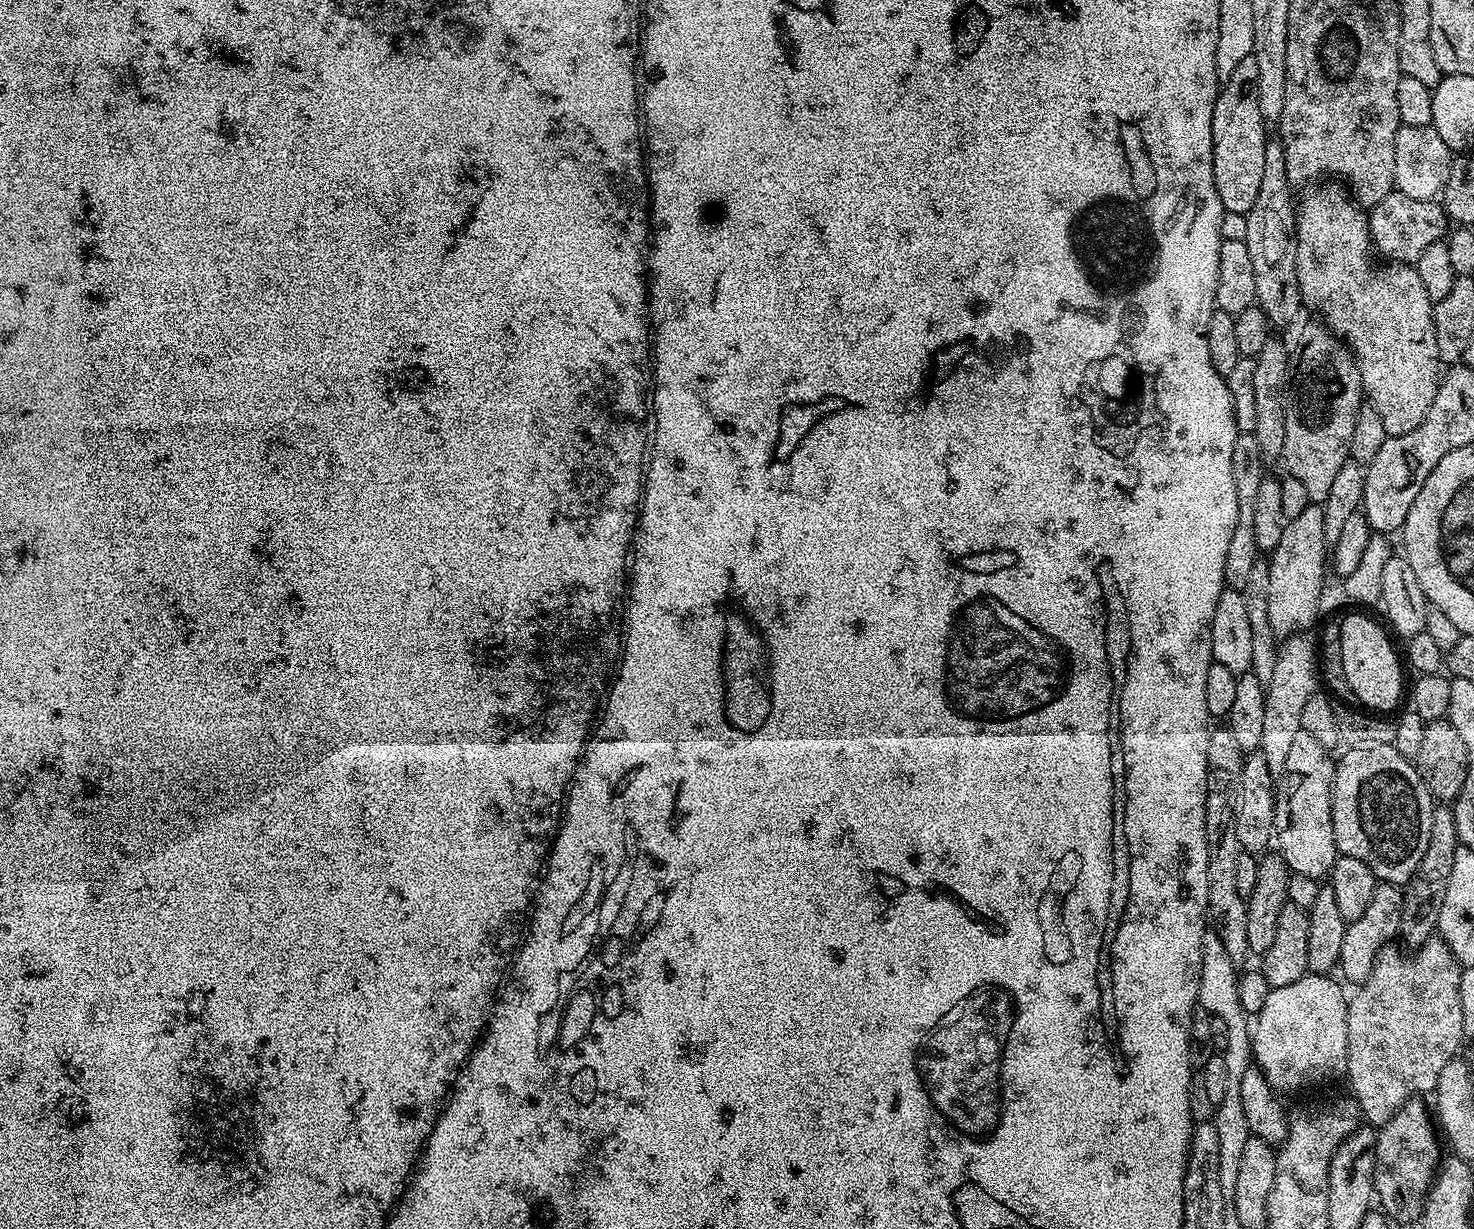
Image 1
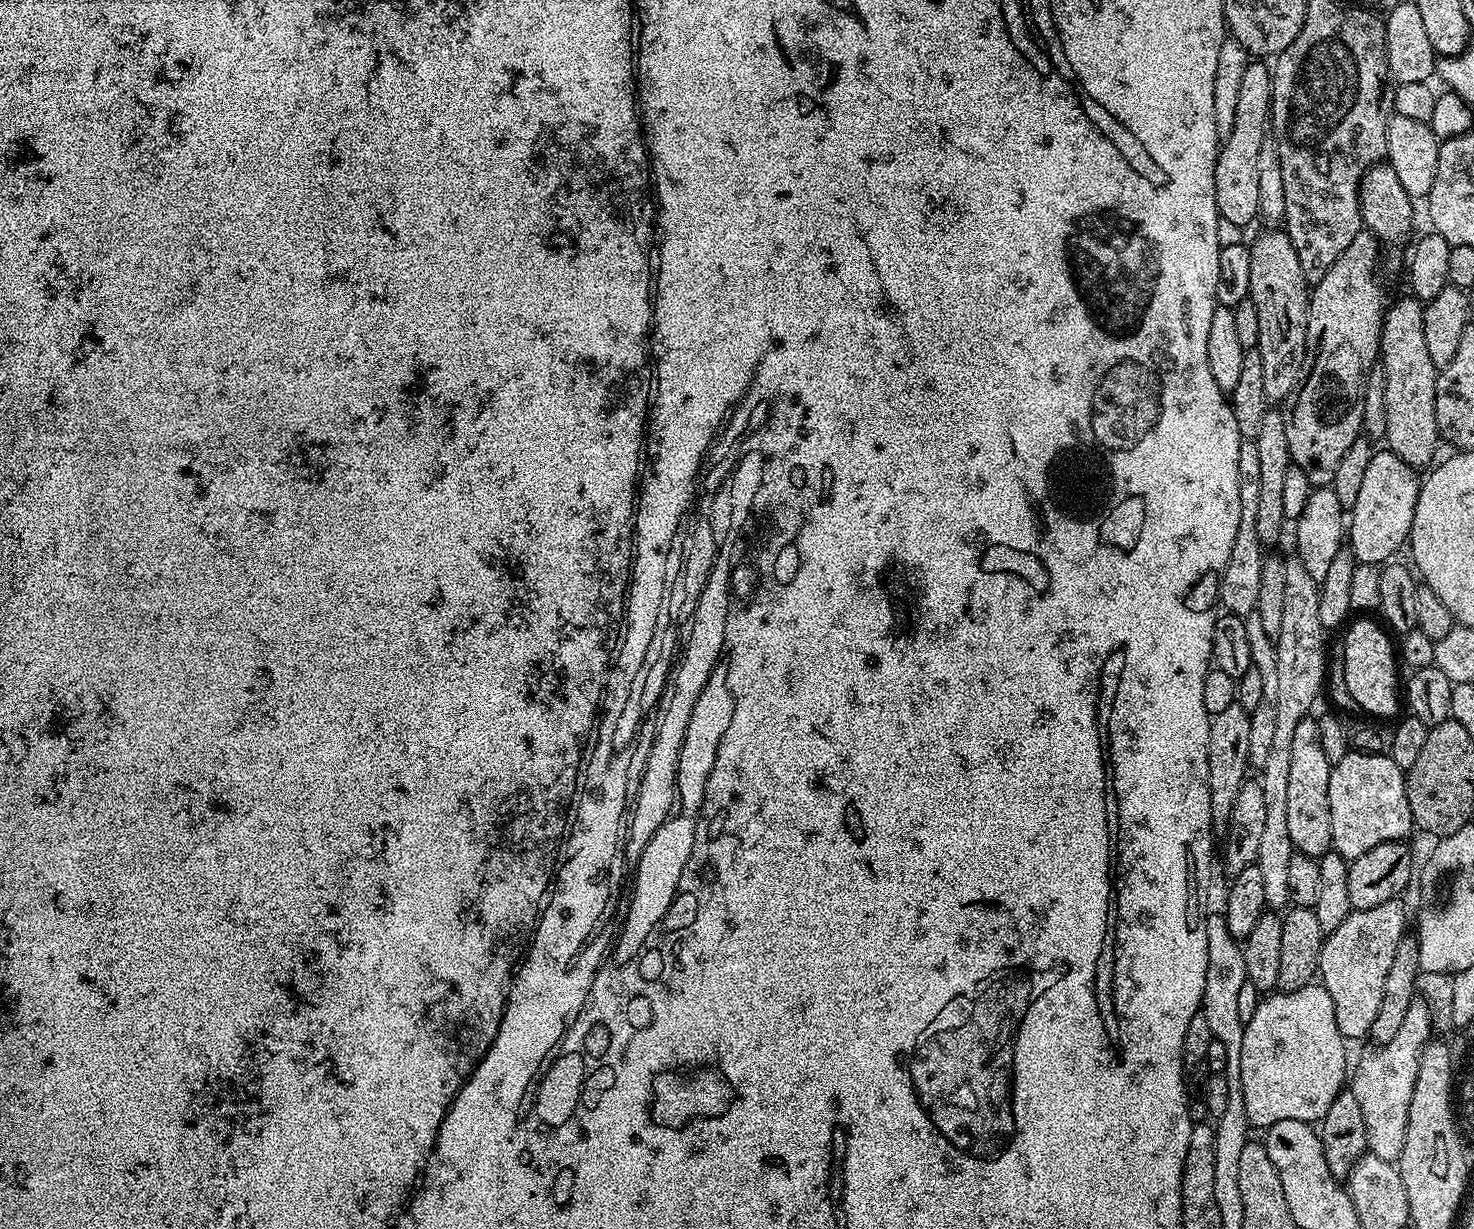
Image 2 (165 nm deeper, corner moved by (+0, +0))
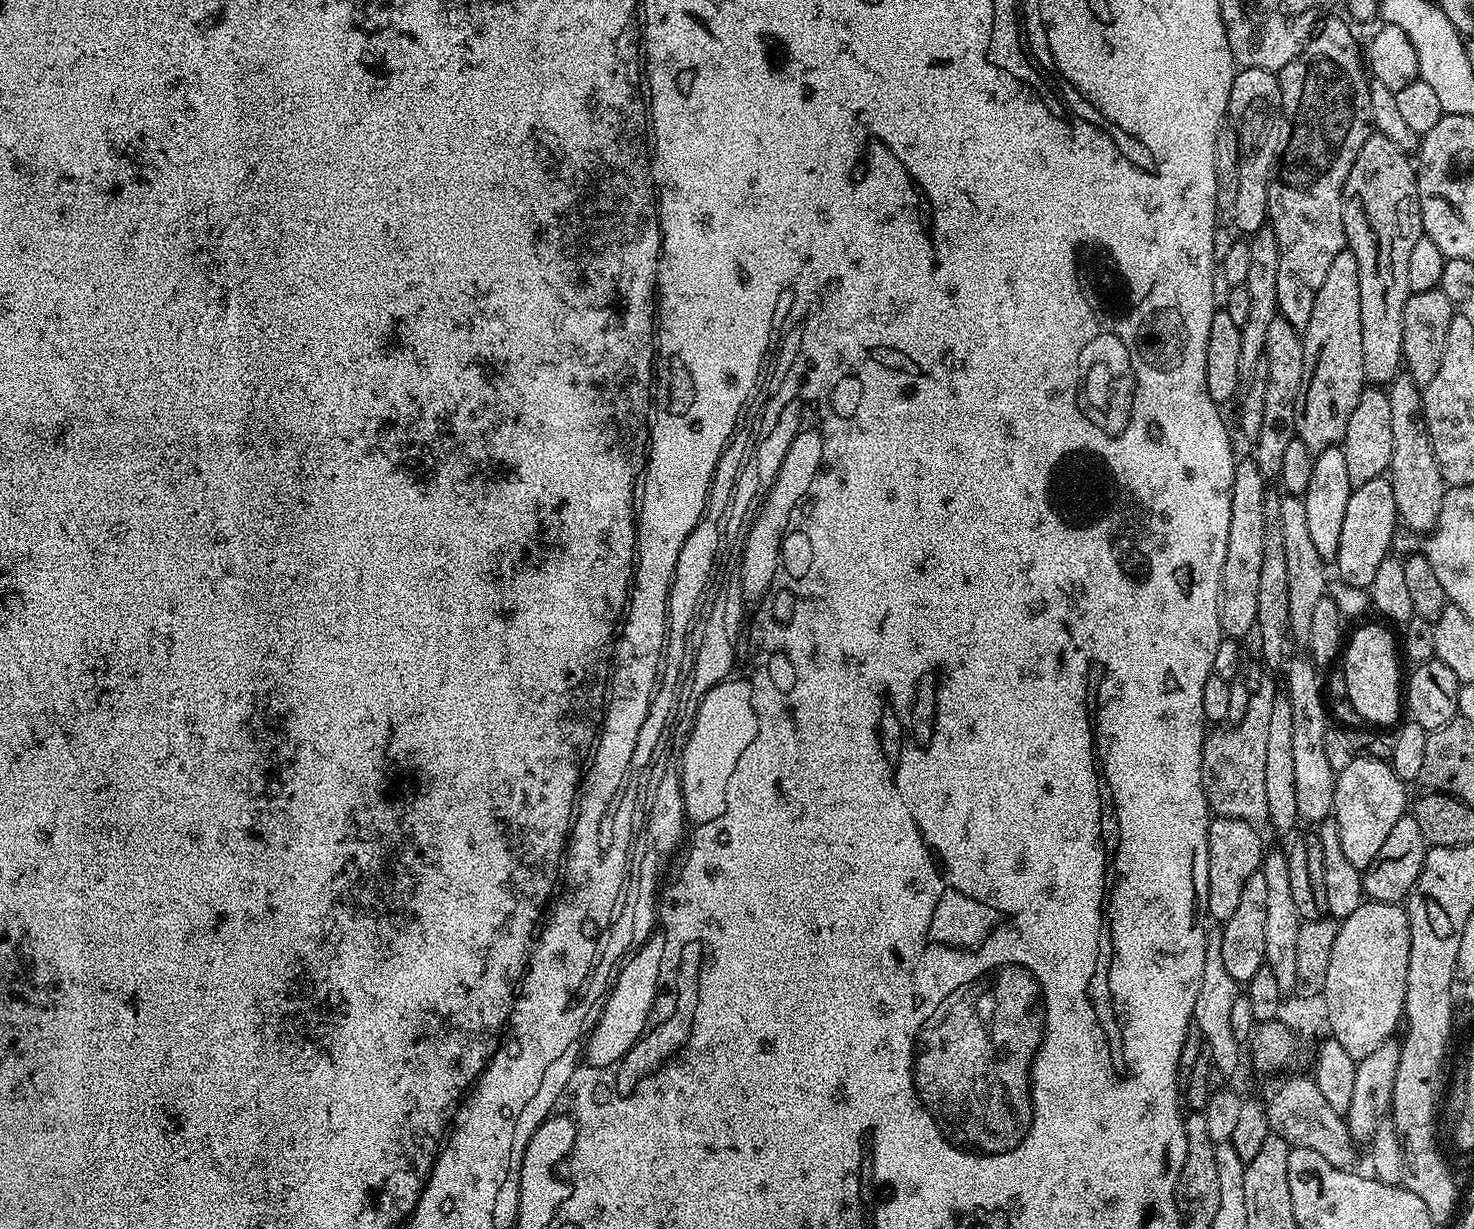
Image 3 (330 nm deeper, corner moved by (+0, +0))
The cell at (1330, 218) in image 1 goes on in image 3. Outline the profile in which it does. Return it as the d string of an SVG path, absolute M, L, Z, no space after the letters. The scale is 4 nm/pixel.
M1401 374L1387 385L1390 398L1390 422L1394 429L1394 454L1390 479L1394 490L1394 504L1399 523L1412 532L1427 534L1435 529L1438 514L1442 510L1442 498L1446 485L1438 470L1434 450L1430 446L1428 431L1424 425L1422 392L1412 381L1412 377Z

